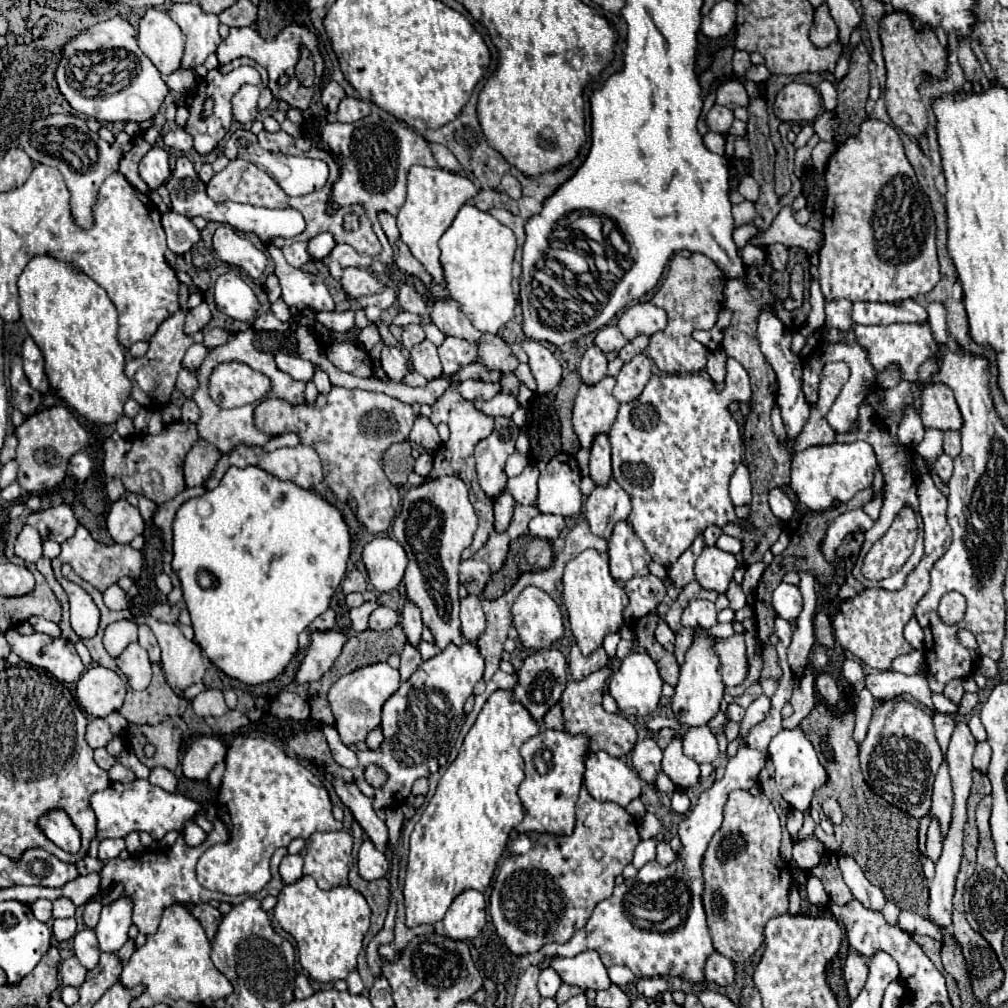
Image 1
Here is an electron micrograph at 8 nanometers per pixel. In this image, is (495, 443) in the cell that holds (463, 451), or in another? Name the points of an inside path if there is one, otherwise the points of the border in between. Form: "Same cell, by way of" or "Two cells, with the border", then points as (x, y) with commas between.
Two cells, with the border (494, 500), (481, 489), (476, 472), (474, 450), (479, 441), (489, 437), (493, 432), (495, 418)

